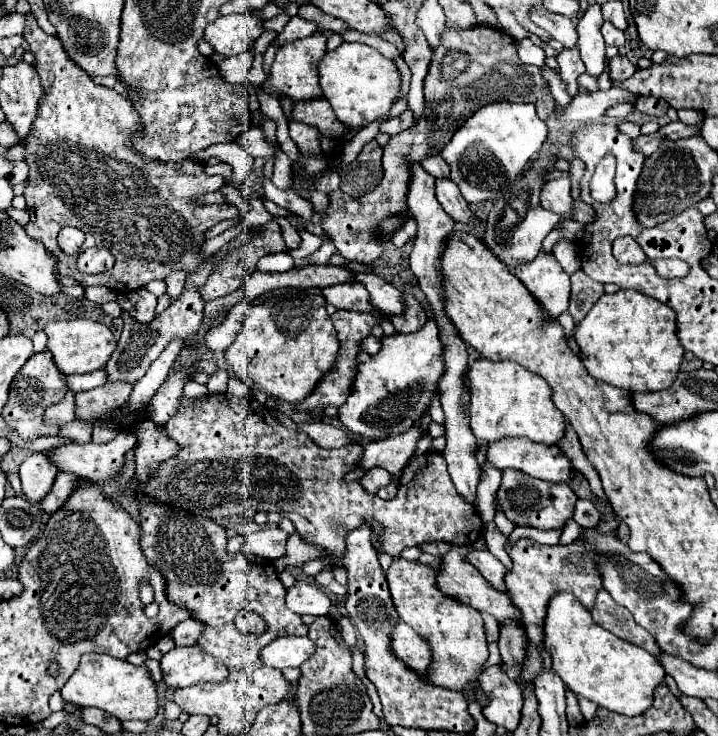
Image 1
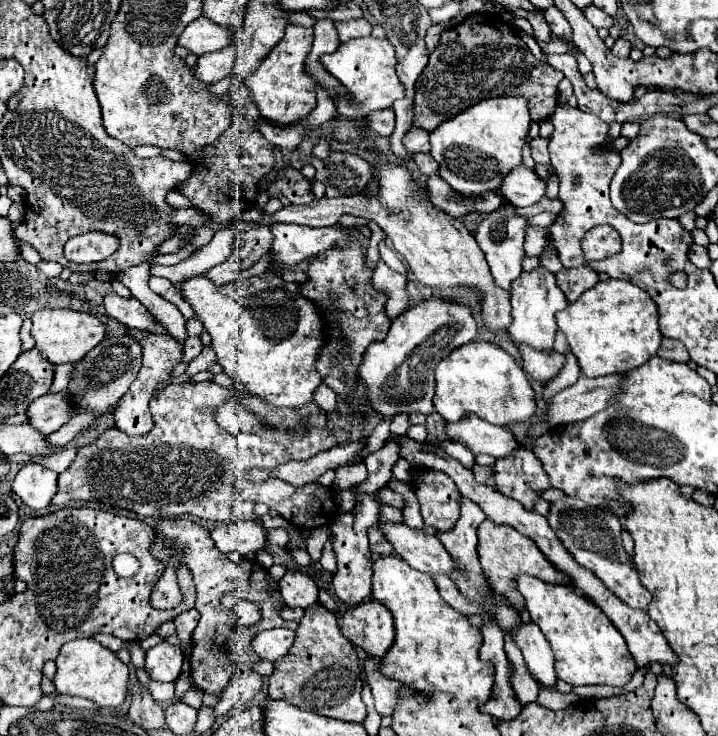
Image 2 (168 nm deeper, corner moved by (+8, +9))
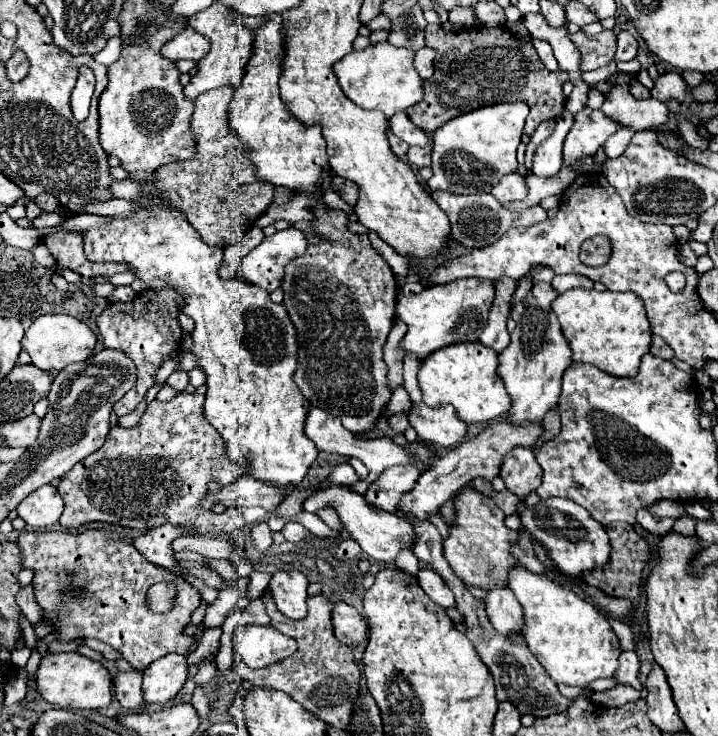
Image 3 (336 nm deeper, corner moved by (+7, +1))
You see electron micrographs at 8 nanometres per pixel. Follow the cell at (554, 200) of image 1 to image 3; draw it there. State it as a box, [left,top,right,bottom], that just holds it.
[490,174,528,202]

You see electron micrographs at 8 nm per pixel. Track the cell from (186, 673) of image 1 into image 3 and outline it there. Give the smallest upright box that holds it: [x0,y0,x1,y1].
[142,654,188,704]

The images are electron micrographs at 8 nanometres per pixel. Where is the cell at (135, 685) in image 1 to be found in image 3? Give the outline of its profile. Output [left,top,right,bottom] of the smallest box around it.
[36,652,112,710]

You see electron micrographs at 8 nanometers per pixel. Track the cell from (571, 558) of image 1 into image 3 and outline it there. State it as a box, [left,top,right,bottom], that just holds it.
[444,486,518,590]

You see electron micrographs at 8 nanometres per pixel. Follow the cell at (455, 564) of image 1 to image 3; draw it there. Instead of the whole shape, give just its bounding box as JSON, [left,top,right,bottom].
[304,484,414,564]

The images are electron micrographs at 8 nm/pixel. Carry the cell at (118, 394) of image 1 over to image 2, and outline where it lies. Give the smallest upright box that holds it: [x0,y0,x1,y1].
[27,390,77,434]

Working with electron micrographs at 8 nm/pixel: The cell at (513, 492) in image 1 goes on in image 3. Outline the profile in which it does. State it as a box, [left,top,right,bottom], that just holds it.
[500,448,542,498]

